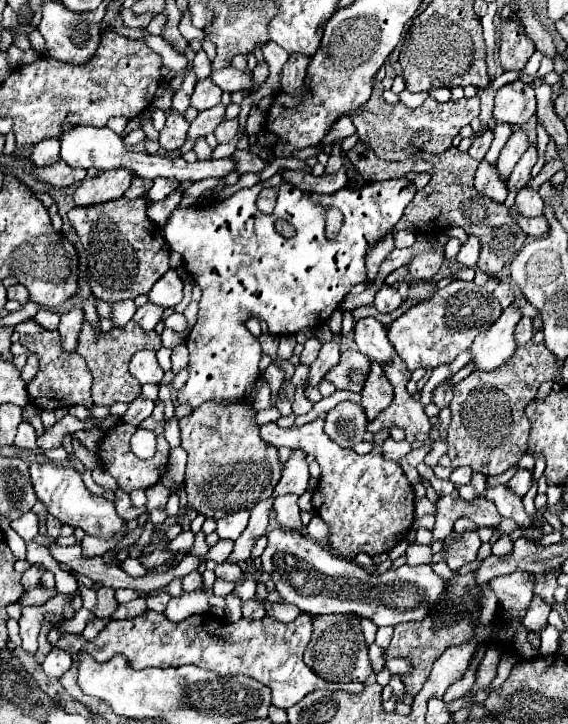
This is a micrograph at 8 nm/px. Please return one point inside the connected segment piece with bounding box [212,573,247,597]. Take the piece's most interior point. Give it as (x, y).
(222, 588)

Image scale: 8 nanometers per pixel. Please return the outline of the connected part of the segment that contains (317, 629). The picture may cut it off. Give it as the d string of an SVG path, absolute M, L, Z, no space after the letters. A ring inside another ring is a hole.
M319 615L313 621L313 637L305 649L305 665L325 681L333 683L363 683L371 673L367 643L363 639L357 615Z

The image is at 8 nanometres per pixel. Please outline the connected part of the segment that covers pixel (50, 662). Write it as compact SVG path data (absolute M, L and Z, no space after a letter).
M53 647L51 653L47 655L47 659L43 661L43 671L47 673L47 677L53 677L53 679L61 679L69 667L73 665L73 659L67 651L61 651L59 647Z

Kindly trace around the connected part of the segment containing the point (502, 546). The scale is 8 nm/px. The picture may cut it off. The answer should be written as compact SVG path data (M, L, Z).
M501 535L497 543L493 543L493 553L495 555L507 555L513 549L513 543L509 539L509 535Z

